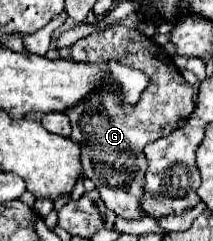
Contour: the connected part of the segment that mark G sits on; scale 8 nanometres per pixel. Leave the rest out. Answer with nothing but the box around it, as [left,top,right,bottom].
[68,26,194,220]

